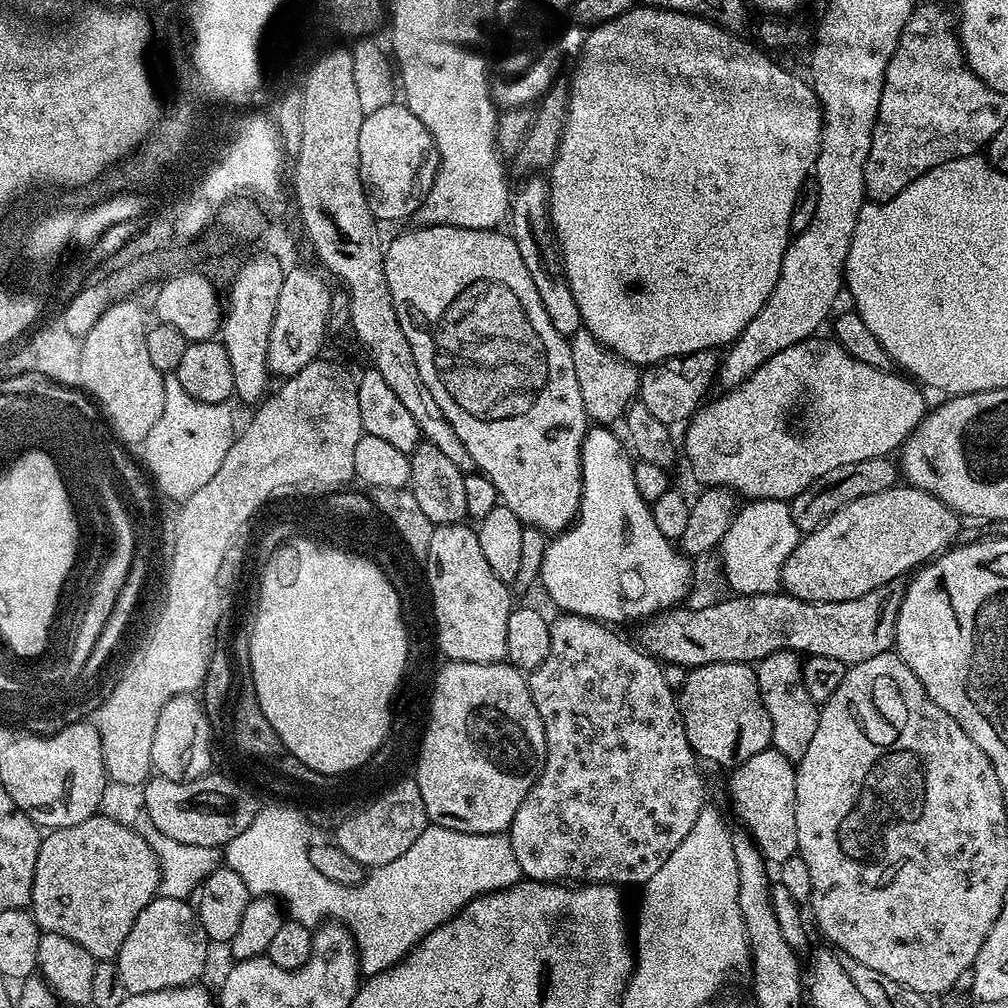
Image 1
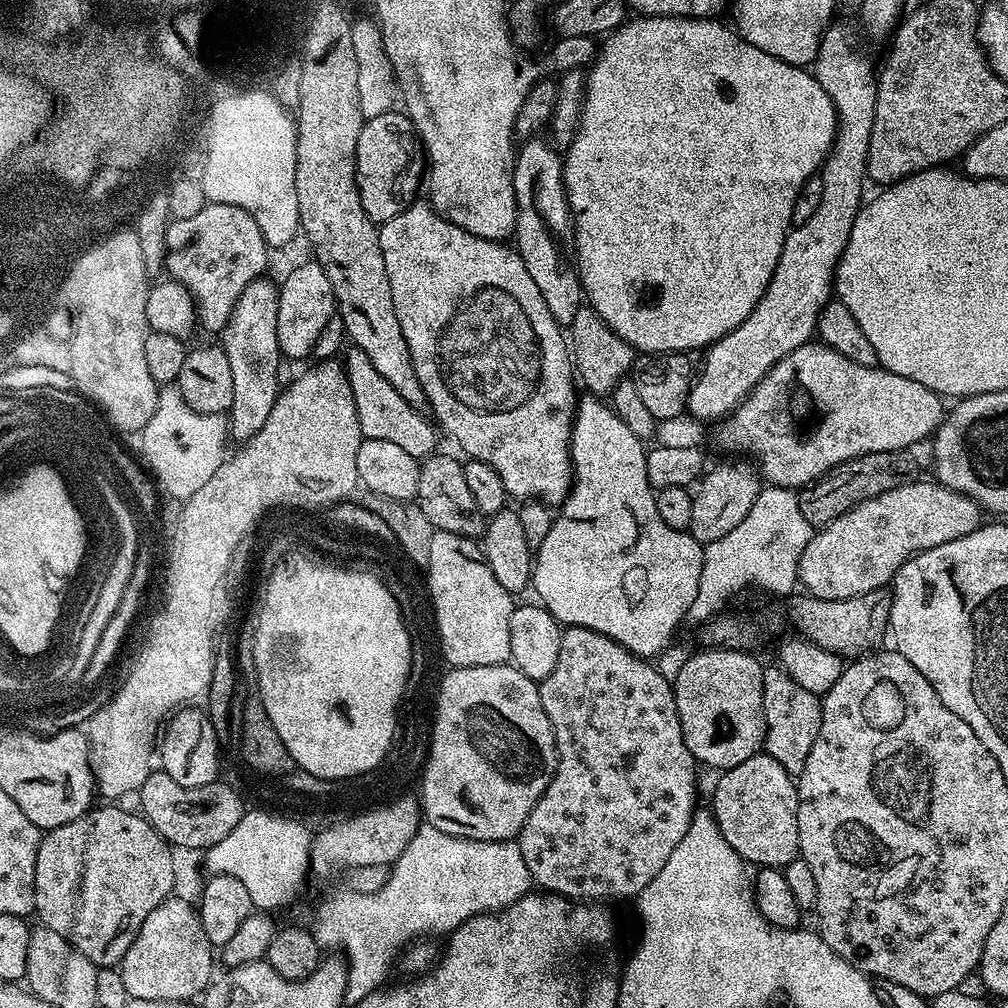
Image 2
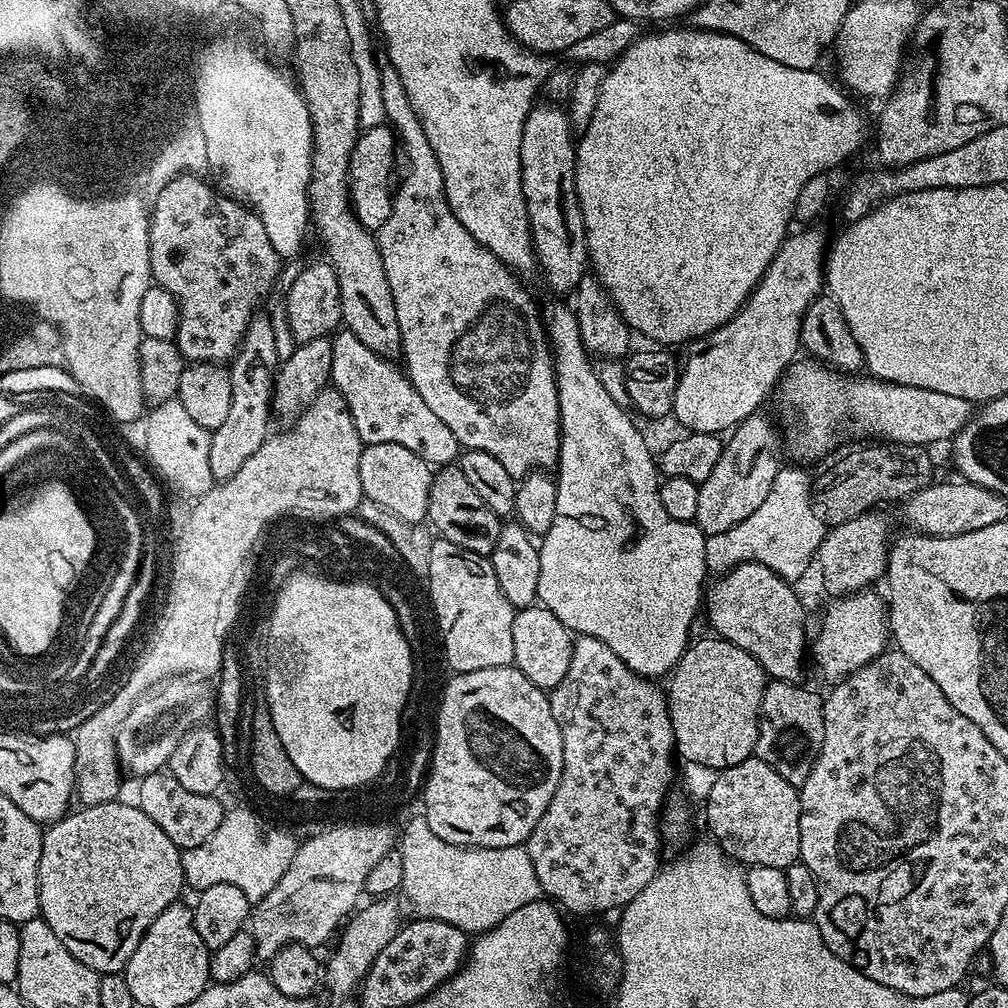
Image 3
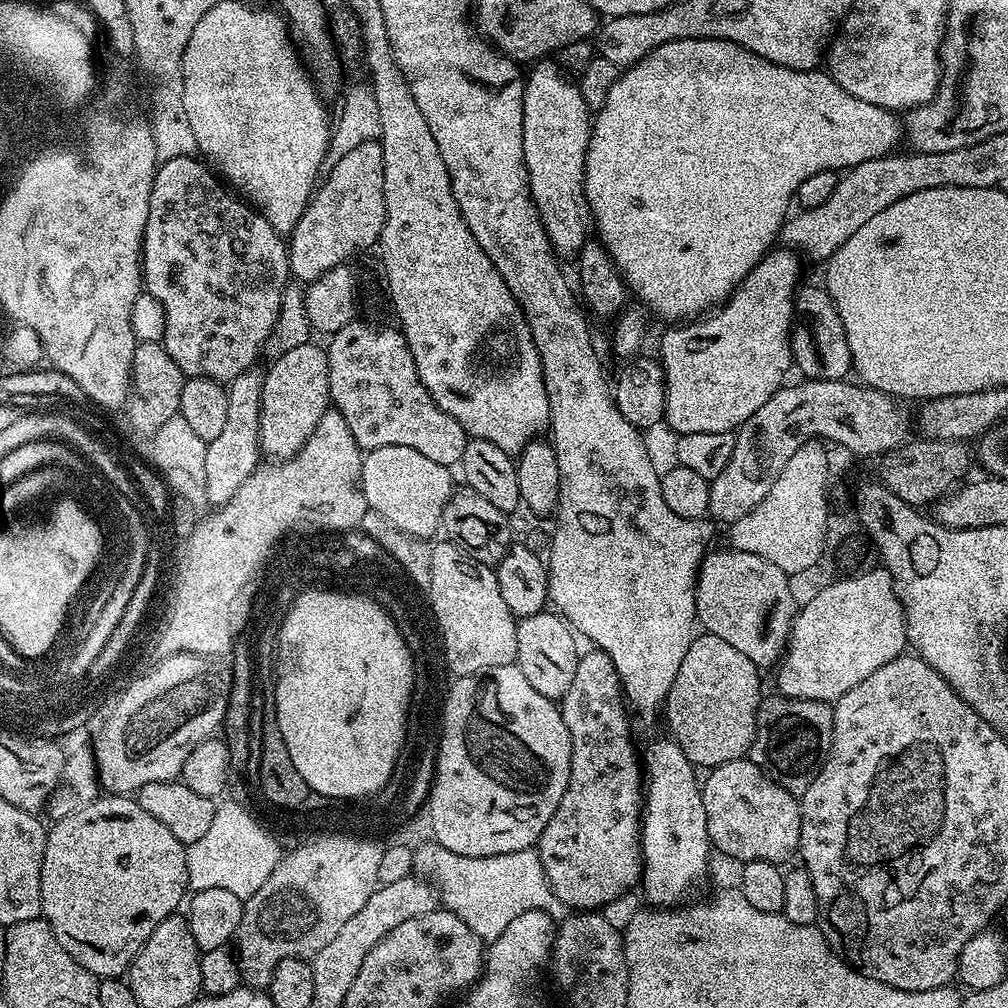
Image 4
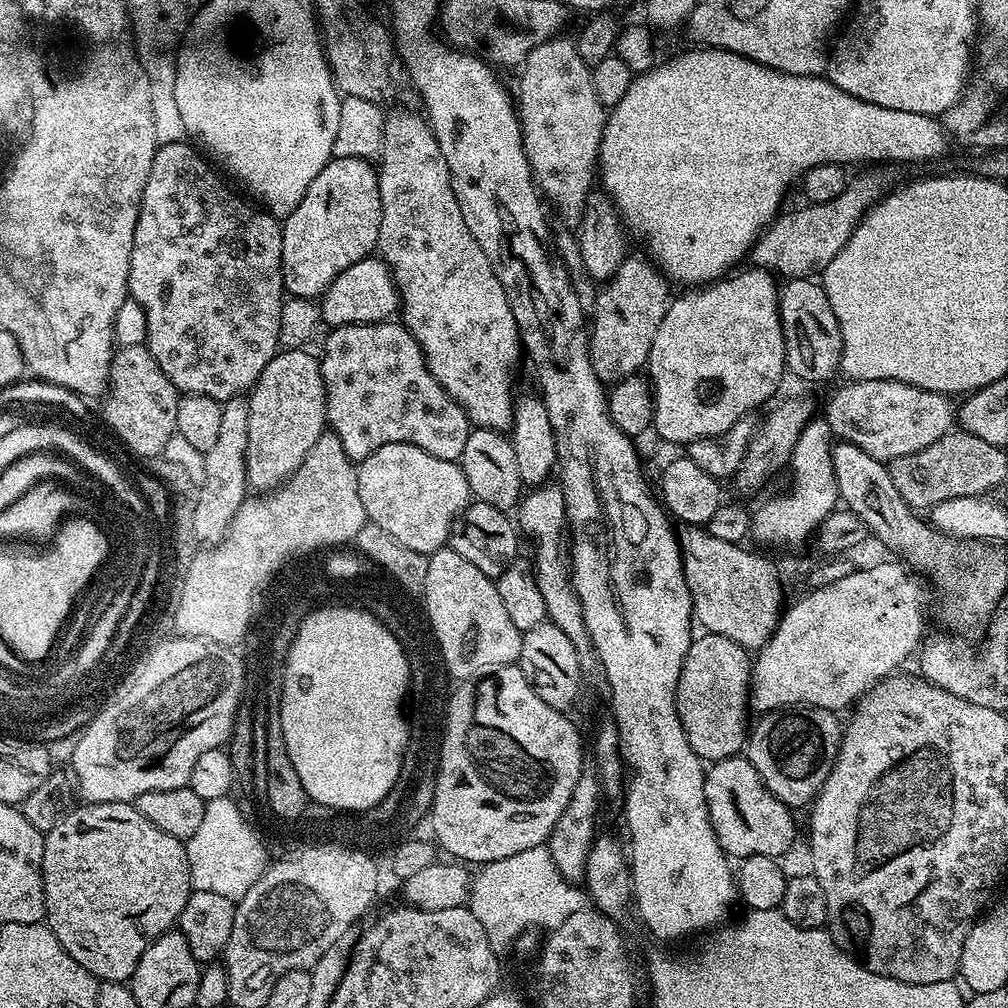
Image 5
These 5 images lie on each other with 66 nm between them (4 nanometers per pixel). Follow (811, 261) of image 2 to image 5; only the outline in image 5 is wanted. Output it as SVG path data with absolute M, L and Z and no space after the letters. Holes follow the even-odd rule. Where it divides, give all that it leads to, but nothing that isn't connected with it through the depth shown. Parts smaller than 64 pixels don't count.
M754 266L749 269L746 272L737 271L731 278L721 278L710 284L681 291L684 293L677 300L675 297L669 303L666 318L662 318L662 326L658 326L658 334L654 334L654 346L650 346L646 365L646 376L652 386L652 401L654 402L652 423L655 435L659 439L668 440L677 446L687 446L691 440L706 438L707 436L722 436L726 430L730 430L730 426L734 426L734 422L755 413L757 411L755 408L762 407L775 394L780 379L786 376L786 344L782 334L782 322L780 321L780 288L778 287L777 277L764 268Z

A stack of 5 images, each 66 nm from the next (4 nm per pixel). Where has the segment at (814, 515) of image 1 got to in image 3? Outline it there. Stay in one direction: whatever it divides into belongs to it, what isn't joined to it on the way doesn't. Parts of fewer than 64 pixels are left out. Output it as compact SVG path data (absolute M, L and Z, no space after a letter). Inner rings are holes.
M868 442L865 448L848 452L829 472L815 477L812 508L826 526L850 522L850 518L875 509L883 500L907 501L919 488L933 483L932 460L919 444Z

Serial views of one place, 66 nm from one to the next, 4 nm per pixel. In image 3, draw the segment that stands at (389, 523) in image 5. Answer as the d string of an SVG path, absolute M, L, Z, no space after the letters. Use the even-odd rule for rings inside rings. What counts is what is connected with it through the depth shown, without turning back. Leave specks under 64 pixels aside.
M365 444L360 450L358 474L362 478L362 490L365 496L374 498L381 506L394 510L398 518L406 518L411 524L421 523L428 514L430 486L433 469L418 454L406 450L406 446L397 444Z

